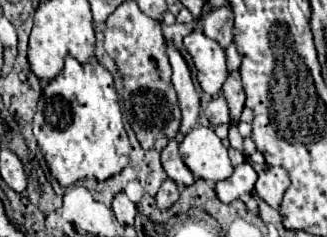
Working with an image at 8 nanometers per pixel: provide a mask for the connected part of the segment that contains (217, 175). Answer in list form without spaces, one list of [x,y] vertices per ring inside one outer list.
[[[193,128],[179,144],[179,152],[195,178],[219,182],[227,180],[233,174],[227,148],[221,144],[221,140],[211,128]]]

